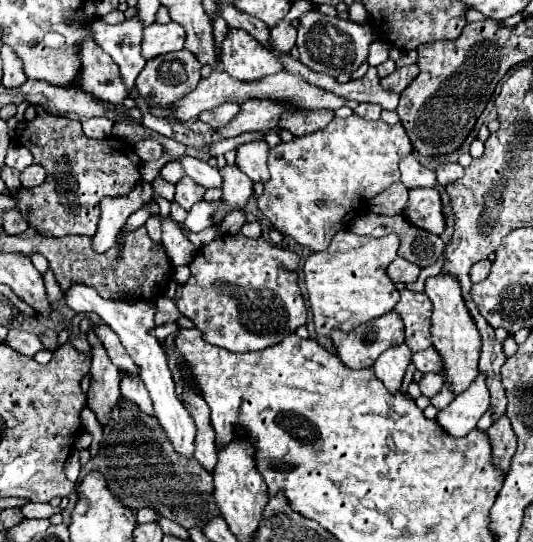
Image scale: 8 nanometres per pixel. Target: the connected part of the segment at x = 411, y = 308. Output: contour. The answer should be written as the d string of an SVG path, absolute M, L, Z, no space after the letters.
M402 290L400 292L400 302L394 308L406 328L406 346L412 352L424 350L432 346L432 336L430 336L430 314L432 314L432 304L426 294Z

